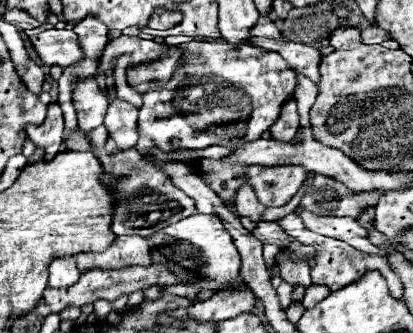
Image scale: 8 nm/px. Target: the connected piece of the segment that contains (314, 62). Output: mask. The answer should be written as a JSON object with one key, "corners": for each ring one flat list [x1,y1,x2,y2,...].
{"corners":[[261,38,261,48,279,52,291,64,291,68,295,68,295,72,307,76,309,80,315,80,315,76,319,74,319,64,323,60,323,52,311,44]]}

